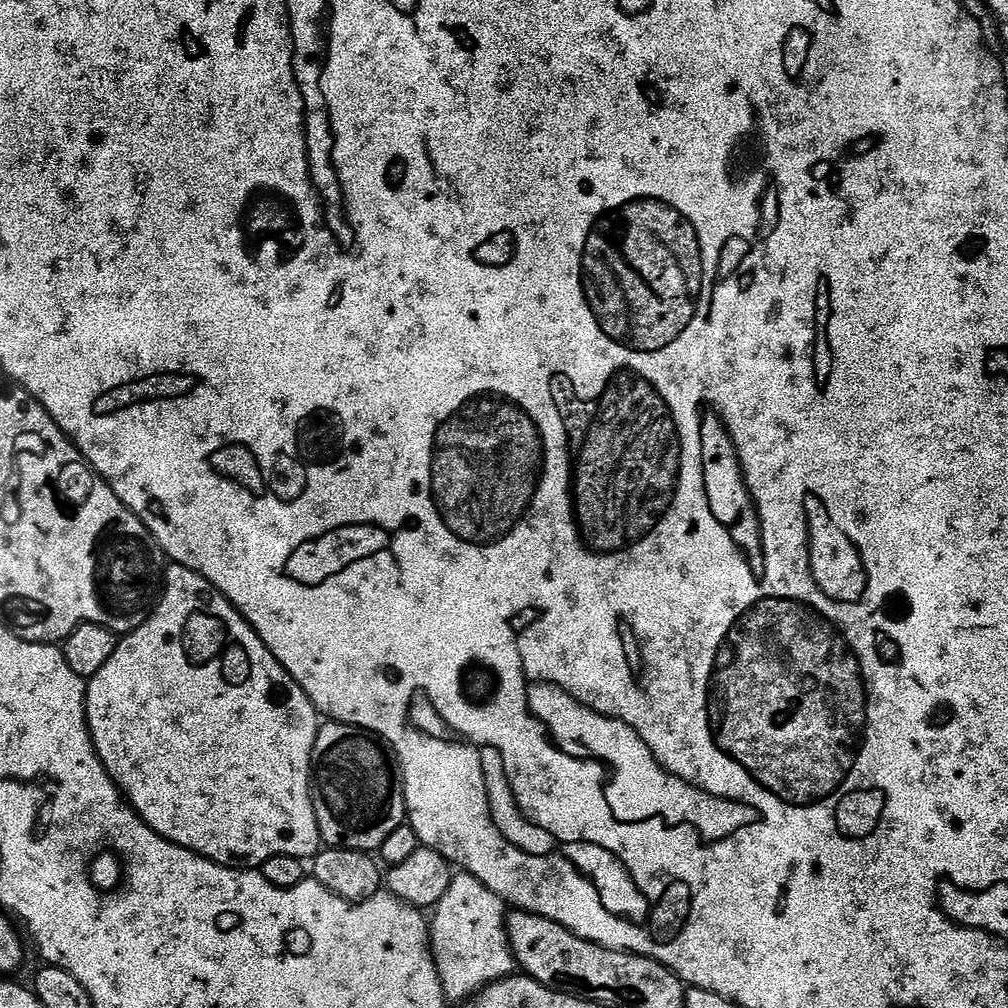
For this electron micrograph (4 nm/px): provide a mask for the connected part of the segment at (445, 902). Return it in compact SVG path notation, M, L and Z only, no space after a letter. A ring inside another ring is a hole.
M460 870L453 875L450 890L442 894L430 916L430 951L442 990L449 1001L463 1002L488 985L505 980L518 965L508 945L506 905L494 890Z

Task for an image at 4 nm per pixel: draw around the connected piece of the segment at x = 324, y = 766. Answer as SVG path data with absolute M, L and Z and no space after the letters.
M335 722L321 723L320 733L316 735L314 750L312 751L312 805L318 818L320 827L320 839L327 847L345 848L355 852L375 853L406 822L406 809L404 807L404 781L400 779L400 770L396 762L396 757L391 748L378 736L373 736L370 732L365 732L362 728L356 728L352 724L337 724Z

